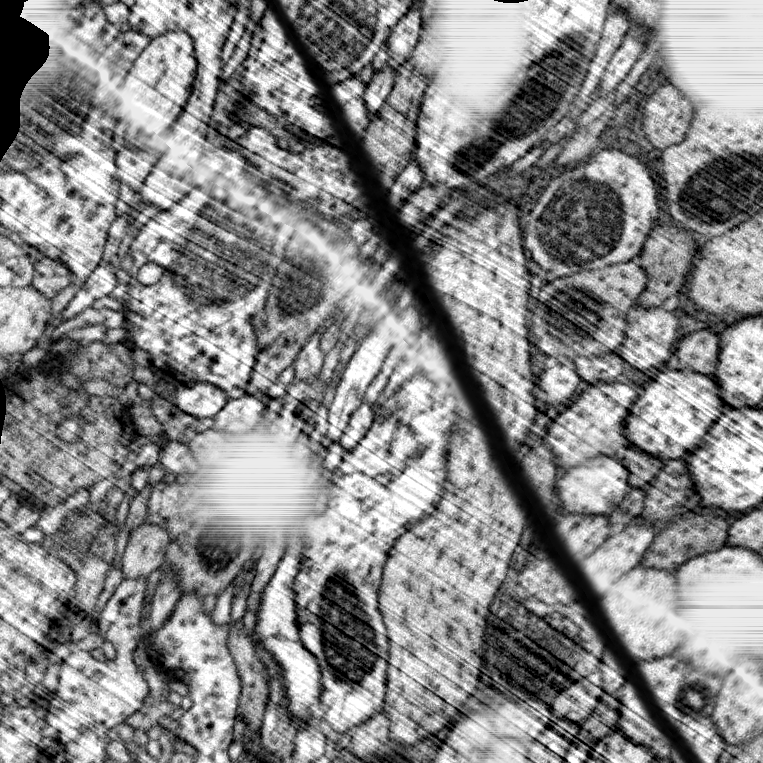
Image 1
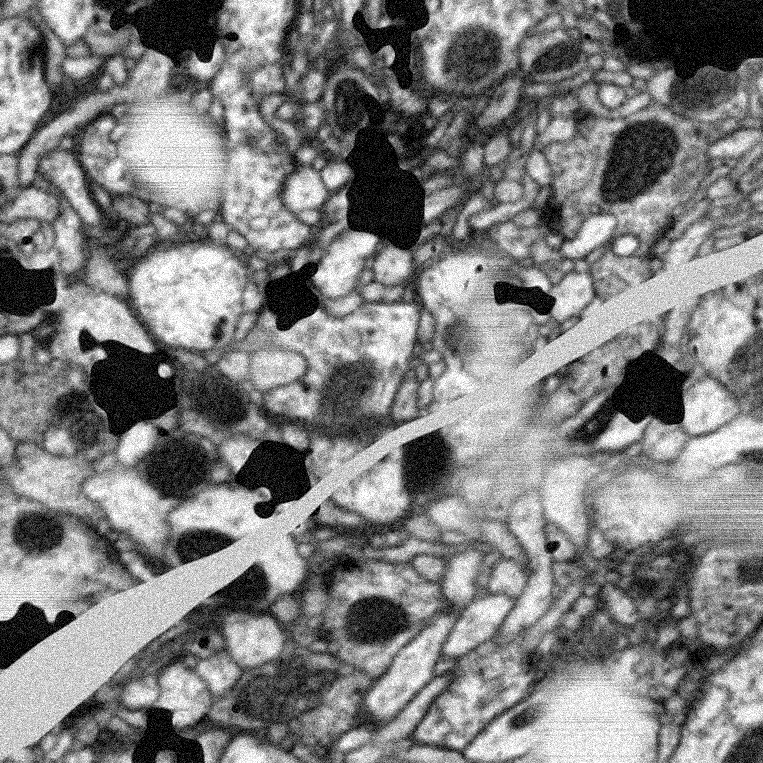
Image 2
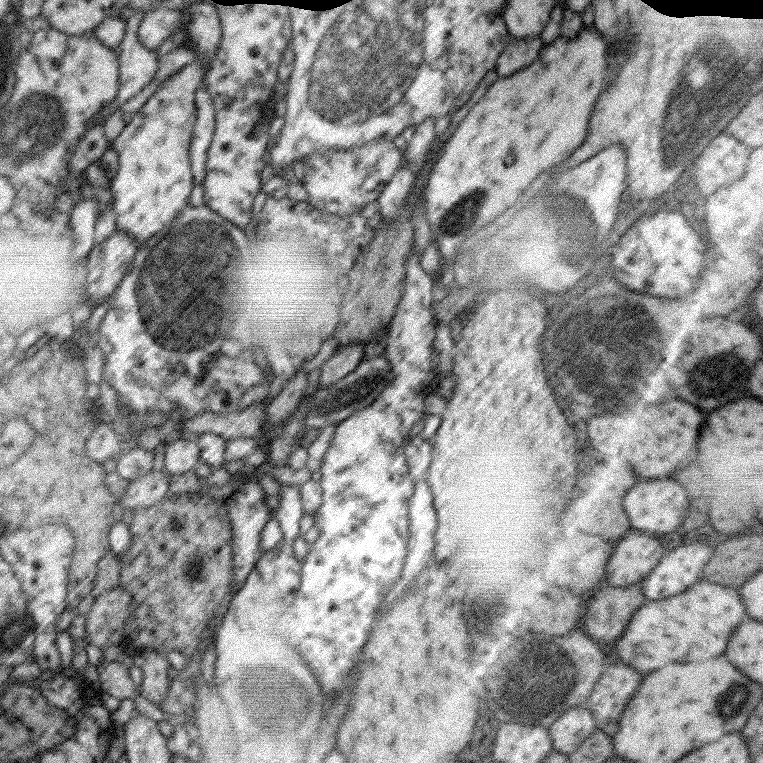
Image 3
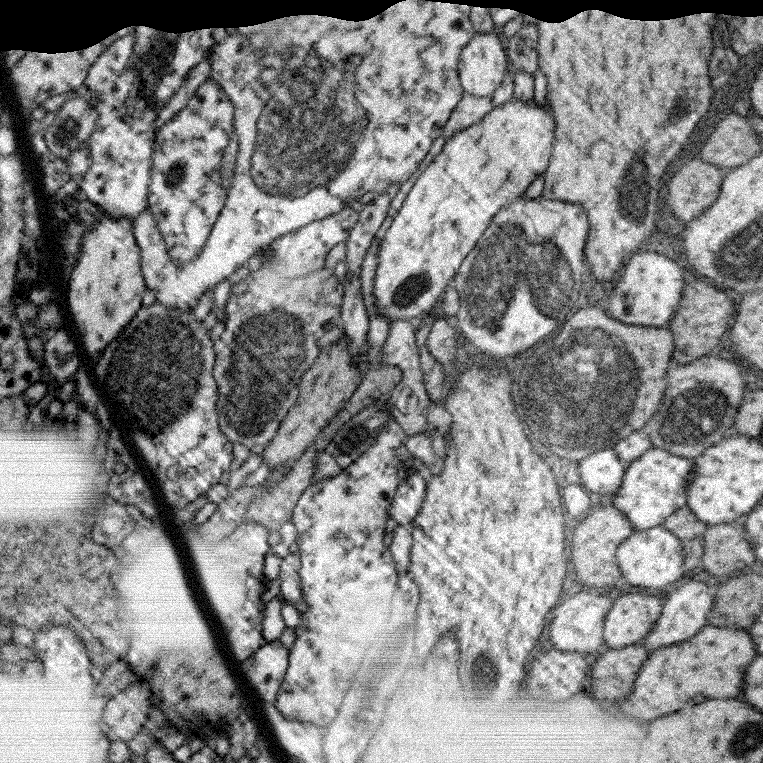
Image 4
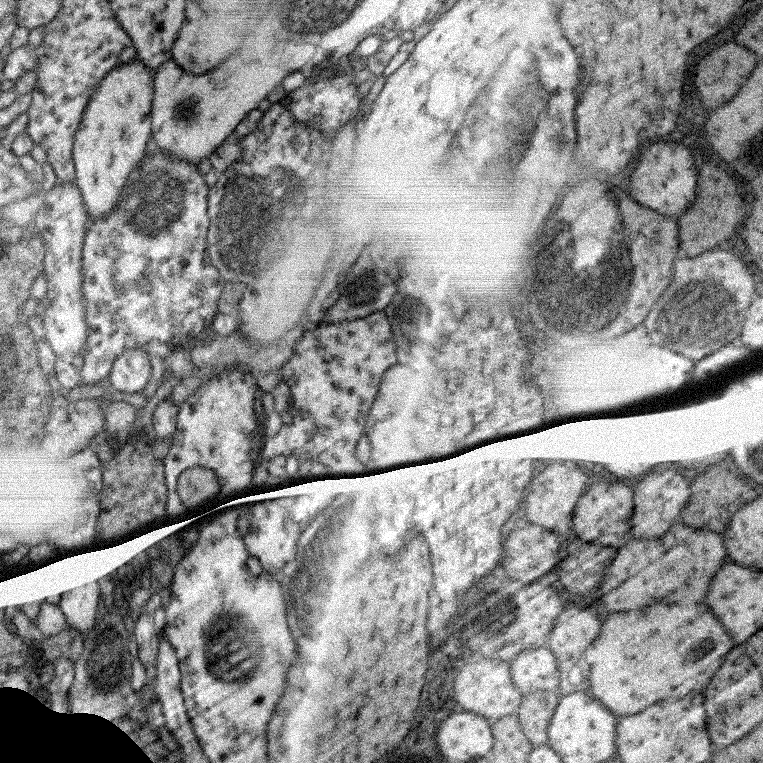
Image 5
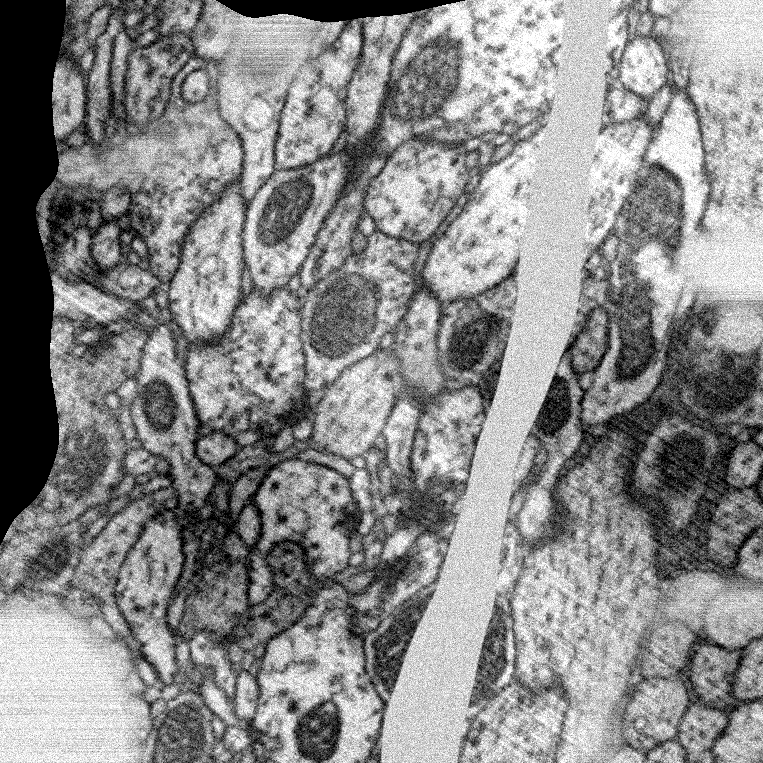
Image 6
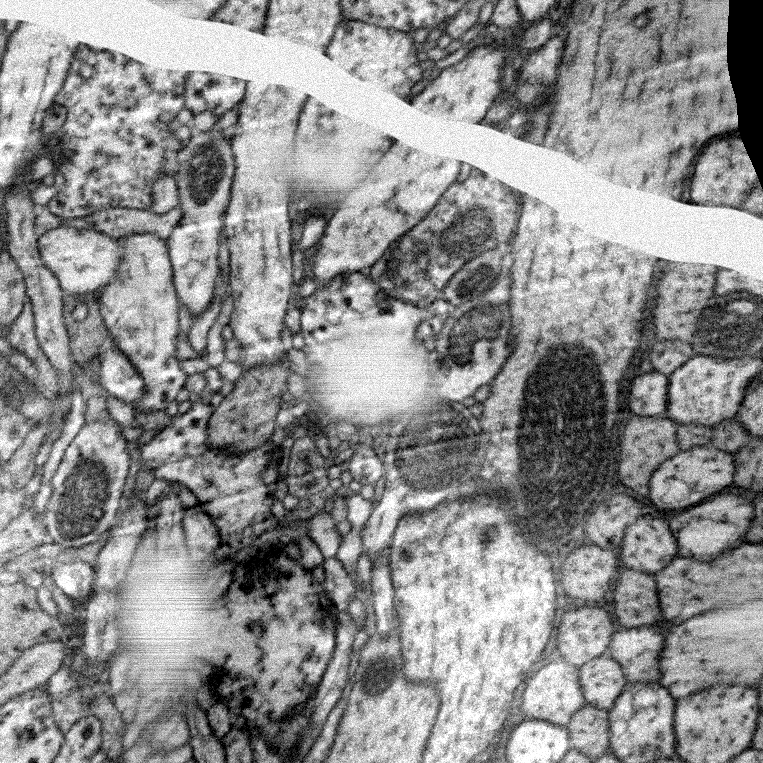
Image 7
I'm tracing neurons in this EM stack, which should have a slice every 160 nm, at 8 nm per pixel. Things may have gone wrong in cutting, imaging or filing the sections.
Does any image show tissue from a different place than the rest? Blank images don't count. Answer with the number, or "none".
2

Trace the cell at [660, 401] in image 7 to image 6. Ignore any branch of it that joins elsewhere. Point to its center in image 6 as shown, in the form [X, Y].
[746, 463]

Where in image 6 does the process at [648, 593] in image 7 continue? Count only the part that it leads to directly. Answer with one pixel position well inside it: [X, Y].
[711, 669]

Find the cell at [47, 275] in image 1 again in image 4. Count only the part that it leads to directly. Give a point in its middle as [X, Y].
[12, 414]

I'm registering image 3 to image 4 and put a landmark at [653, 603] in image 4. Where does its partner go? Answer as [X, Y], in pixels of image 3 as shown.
[665, 553]

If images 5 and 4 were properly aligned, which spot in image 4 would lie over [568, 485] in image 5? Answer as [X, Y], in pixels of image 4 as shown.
[605, 606]

